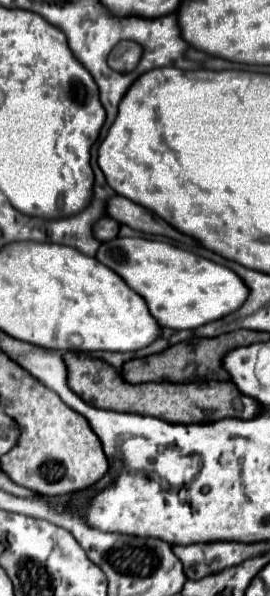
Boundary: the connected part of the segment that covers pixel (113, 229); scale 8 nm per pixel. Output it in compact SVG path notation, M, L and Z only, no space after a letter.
M103 217L103 219L99 219L97 223L95 223L95 227L93 227L93 231L95 231L95 237L99 239L99 241L111 241L111 239L115 239L117 235L119 235L119 223L115 223L111 217Z

